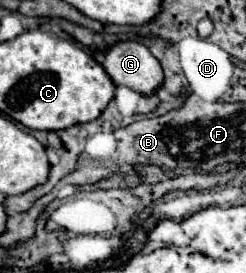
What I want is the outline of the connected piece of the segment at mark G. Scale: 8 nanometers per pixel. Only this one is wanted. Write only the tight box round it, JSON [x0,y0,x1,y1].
[104,41,164,95]

